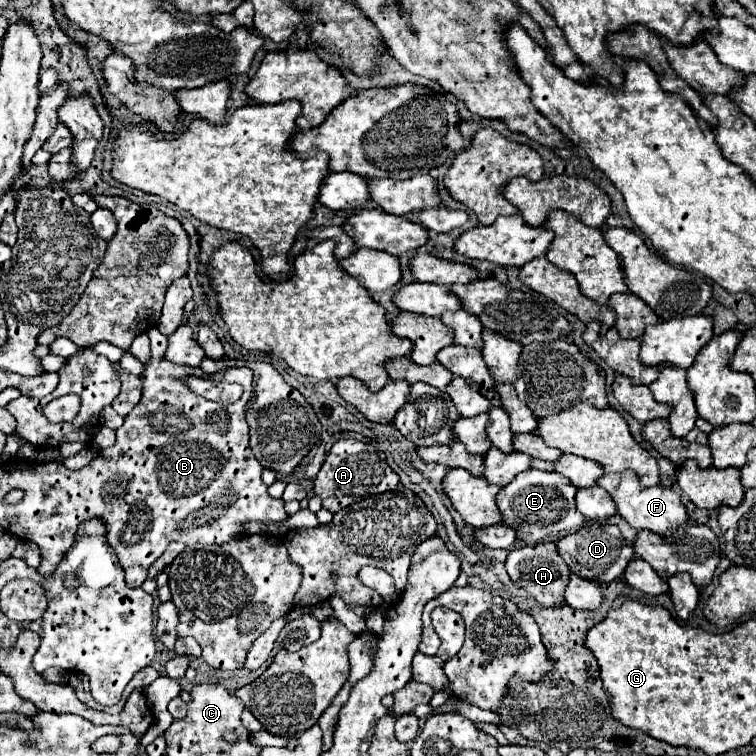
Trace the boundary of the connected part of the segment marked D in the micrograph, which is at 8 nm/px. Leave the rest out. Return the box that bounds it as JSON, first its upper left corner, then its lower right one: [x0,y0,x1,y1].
[556,523,634,583]

